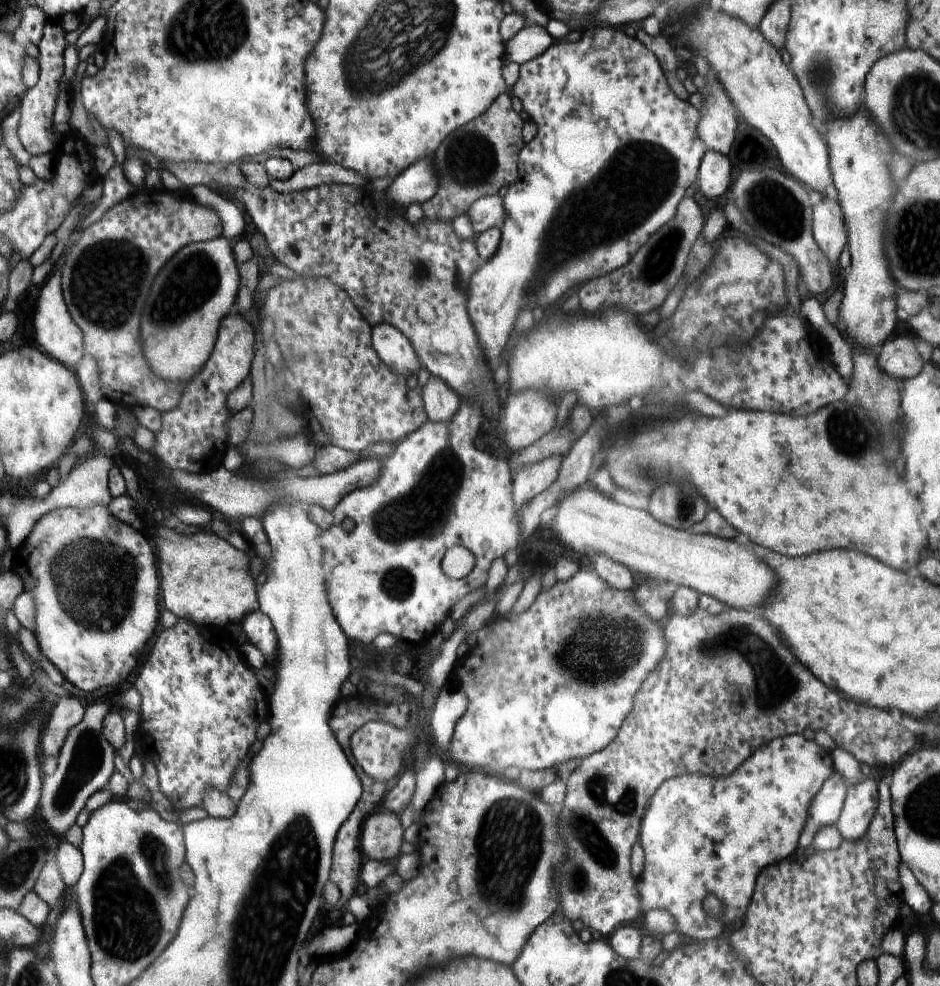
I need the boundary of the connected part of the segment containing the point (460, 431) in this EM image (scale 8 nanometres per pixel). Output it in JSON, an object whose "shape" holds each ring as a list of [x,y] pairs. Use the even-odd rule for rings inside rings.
{"shape":[[[462,400],[460,406],[460,414],[456,418],[450,420],[450,424],[432,424],[428,421],[422,428],[412,433],[409,437],[394,445],[392,454],[386,458],[386,472],[380,476],[376,483],[372,483],[369,488],[354,490],[352,493],[346,494],[338,505],[331,511],[334,522],[328,530],[324,530],[320,536],[320,544],[324,554],[324,572],[328,566],[328,594],[332,594],[332,610],[336,610],[336,618],[340,618],[340,626],[344,626],[344,630],[348,630],[348,638],[358,640],[362,644],[370,644],[378,634],[388,632],[388,634],[399,638],[401,644],[405,646],[415,646],[429,641],[434,634],[441,632],[444,618],[448,616],[452,604],[470,594],[470,592],[483,586],[488,578],[488,568],[496,556],[504,556],[510,548],[516,546],[516,538],[518,538],[518,522],[516,522],[516,512],[514,512],[514,504],[512,504],[512,484],[510,484],[510,470],[508,464],[504,460],[498,460],[482,450],[476,450],[474,446],[474,438],[478,434],[482,422],[482,410],[480,406],[472,406],[468,402]],[[346,518],[350,518],[354,522],[354,528],[350,532],[344,531],[342,523]],[[453,546],[464,546],[472,552],[475,558],[475,564],[472,572],[461,579],[453,579],[446,576],[441,569],[441,560],[444,558],[446,551]]]}

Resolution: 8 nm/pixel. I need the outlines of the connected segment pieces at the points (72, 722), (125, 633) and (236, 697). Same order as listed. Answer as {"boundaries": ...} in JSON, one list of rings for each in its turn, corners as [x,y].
{"boundaries":[[[[70,696],[60,700],[43,734],[42,744],[47,754],[60,756],[71,731],[85,720],[87,710],[81,698]]],[[[96,506],[85,510],[84,508],[62,508],[54,510],[51,514],[44,516],[35,526],[34,532],[26,543],[16,552],[13,574],[21,575],[35,599],[36,606],[36,636],[39,639],[40,647],[47,658],[66,676],[66,680],[84,691],[96,692],[105,687],[115,687],[122,684],[132,672],[138,670],[142,660],[146,660],[146,654],[150,652],[150,642],[154,640],[160,623],[160,574],[156,568],[156,554],[150,546],[150,542],[138,532],[133,525],[122,523],[106,506]]],[[[179,618],[179,622],[173,628],[162,628],[162,634],[152,651],[149,661],[142,669],[135,687],[143,697],[140,731],[145,742],[145,752],[156,754],[158,756],[159,760],[156,760],[156,765],[158,766],[158,771],[161,777],[161,788],[164,795],[171,799],[175,810],[183,812],[186,809],[195,806],[204,808],[204,800],[207,791],[212,787],[229,794],[236,770],[240,765],[240,760],[248,760],[248,752],[250,752],[252,744],[256,742],[256,736],[254,736],[254,734],[256,734],[256,728],[260,726],[260,722],[266,722],[266,720],[269,720],[268,702],[266,702],[266,698],[264,698],[264,692],[262,692],[260,684],[256,682],[256,676],[254,676],[252,668],[246,666],[246,662],[243,660],[243,655],[240,652],[240,649],[237,646],[229,646],[223,639],[218,642],[208,642],[206,634],[202,634],[202,630],[200,630],[200,624],[192,619]]]]}

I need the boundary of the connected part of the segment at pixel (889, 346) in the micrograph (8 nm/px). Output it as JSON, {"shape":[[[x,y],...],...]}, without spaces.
{"shape":[[[906,336],[890,339],[884,344],[880,356],[880,366],[894,378],[914,378],[922,371],[922,356],[918,354],[914,342]]]}

